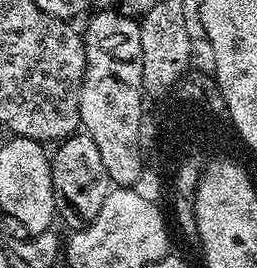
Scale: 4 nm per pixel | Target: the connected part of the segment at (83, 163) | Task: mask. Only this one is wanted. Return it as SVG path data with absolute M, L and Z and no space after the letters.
M75 132L69 138L57 143L58 151L49 155L54 189L54 208L59 219L62 218L70 228L87 226L100 212L104 200L109 196L112 183L104 160L96 149L96 142L85 132Z

